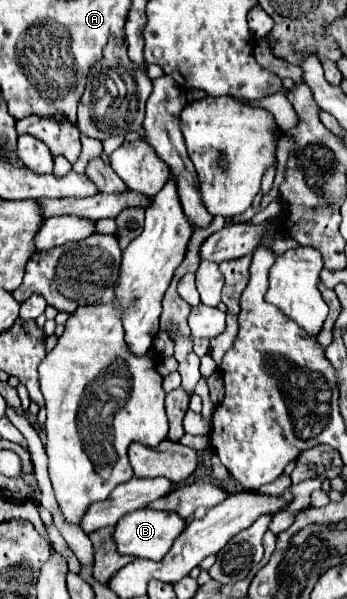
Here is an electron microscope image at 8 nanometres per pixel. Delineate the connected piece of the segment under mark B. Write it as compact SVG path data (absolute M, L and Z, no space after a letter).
M147 507L147 509L137 509L123 515L115 527L113 537L115 537L119 553L161 561L169 553L173 541L179 537L183 529L185 529L185 519L181 519L177 513L165 513L165 511L155 511Z

